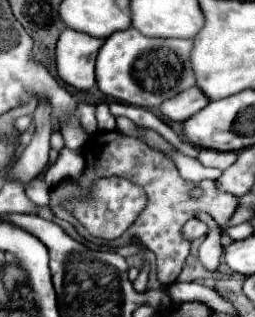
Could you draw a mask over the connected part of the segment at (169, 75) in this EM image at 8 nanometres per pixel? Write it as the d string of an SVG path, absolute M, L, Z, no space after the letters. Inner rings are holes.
M130 27L106 39L96 59L96 83L100 91L120 103L136 107L160 107L166 99L194 87L194 71L190 67L192 39L146 37Z

